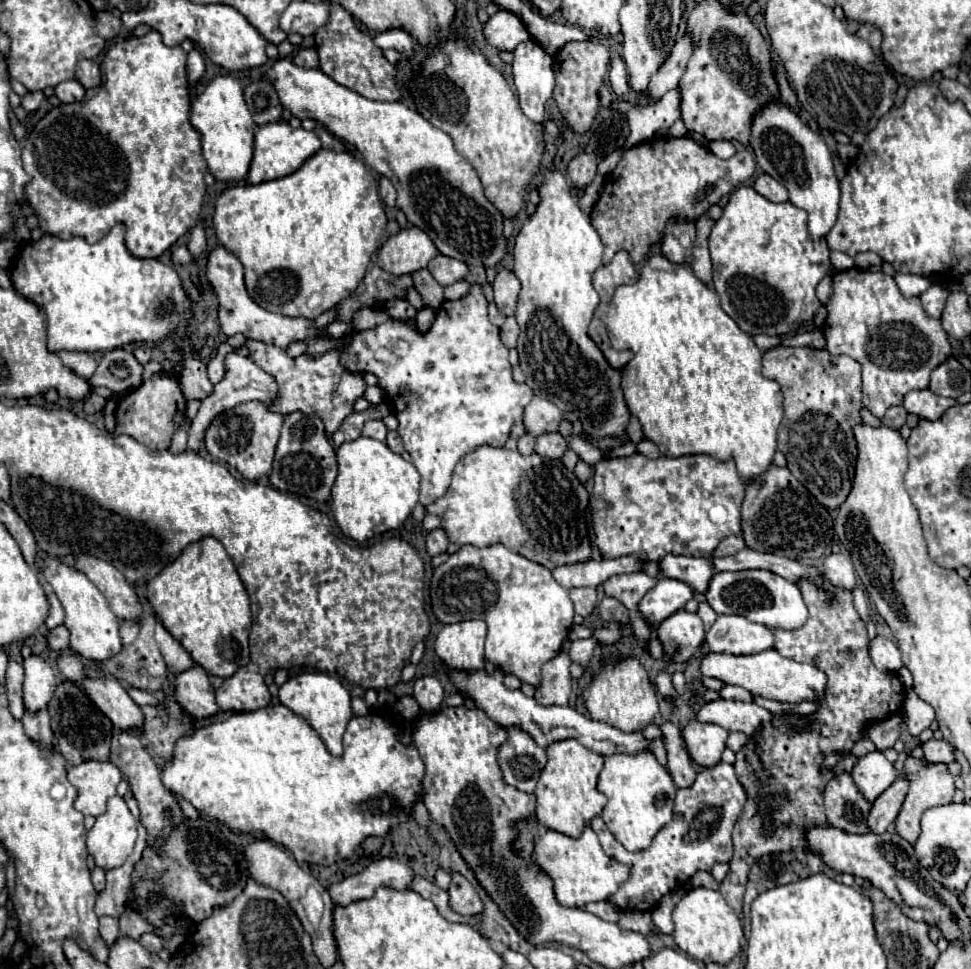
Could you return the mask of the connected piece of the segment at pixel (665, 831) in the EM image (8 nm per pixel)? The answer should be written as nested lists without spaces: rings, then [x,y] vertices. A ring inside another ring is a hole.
[[[718,763],[700,773],[690,789],[678,789],[672,821],[658,831],[652,845],[644,851],[628,851],[606,829],[600,817],[592,819],[592,829],[598,835],[606,855],[630,865],[630,879],[618,893],[610,897],[622,911],[652,911],[658,901],[678,885],[686,883],[696,871],[710,871],[714,863],[732,859],[732,831],[746,803],[746,791],[736,777],[734,765]]]

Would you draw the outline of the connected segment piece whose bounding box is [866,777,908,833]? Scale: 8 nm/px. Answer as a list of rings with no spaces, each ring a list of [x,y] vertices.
[[[898,777],[894,785],[890,785],[874,803],[868,813],[868,829],[870,833],[886,833],[894,827],[894,821],[898,817],[898,809],[902,807],[904,795],[908,789],[908,781],[904,777]]]

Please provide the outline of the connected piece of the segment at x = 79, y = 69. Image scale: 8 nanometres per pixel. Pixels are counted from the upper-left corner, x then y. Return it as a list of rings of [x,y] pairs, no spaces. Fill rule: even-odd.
[[[82,59],[82,61],[76,65],[76,79],[78,79],[78,81],[82,83],[82,87],[86,87],[86,89],[98,87],[100,81],[102,81],[100,65],[98,65],[96,61]]]

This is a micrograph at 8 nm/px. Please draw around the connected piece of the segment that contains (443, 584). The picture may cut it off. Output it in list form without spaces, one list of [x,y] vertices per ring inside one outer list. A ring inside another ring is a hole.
[[[464,545],[434,571],[432,581],[434,579],[438,581],[438,591],[442,591],[442,603],[446,605],[432,605],[434,615],[442,623],[466,619],[486,621],[486,659],[504,673],[516,675],[522,683],[538,687],[542,665],[560,653],[573,626],[574,605],[568,597],[568,589],[556,583],[552,571],[504,545],[484,549]]]

